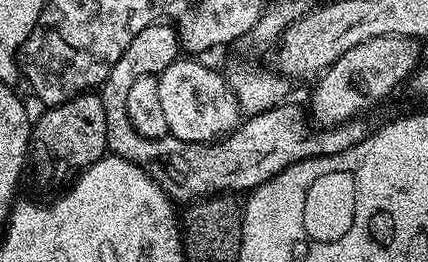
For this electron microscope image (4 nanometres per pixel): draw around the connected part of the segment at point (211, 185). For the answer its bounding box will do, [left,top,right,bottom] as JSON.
[98,22,370,205]

